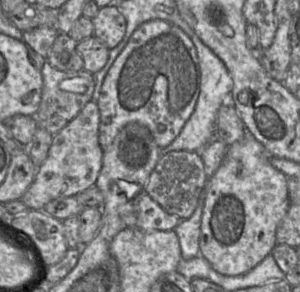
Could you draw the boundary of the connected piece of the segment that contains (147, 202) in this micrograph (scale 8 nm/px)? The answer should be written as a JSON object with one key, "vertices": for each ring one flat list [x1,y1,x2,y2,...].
{"vertices":[[146,192,136,205,136,213,136,228,143,231,174,230,181,221,178,216,165,211]]}

